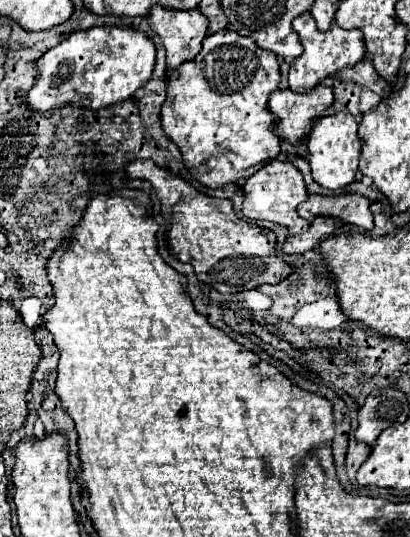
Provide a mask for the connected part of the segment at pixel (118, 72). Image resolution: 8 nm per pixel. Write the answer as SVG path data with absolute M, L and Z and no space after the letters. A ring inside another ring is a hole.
M97 26L73 32L67 40L47 50L37 62L37 78L27 92L27 102L35 112L49 112L61 106L107 108L123 102L143 88L155 66L155 46L147 34L125 26Z

